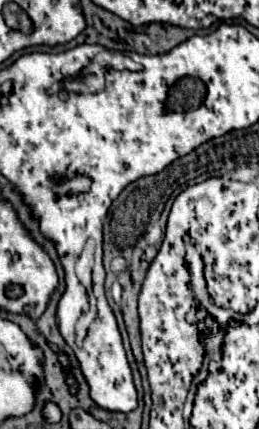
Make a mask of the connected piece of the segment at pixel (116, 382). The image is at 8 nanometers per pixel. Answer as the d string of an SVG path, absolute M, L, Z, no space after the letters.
M100 263L96 265L98 271L94 271L94 279L92 279L92 287L94 287L94 297L96 297L96 319L92 321L88 335L84 339L84 347L78 349L74 347L74 355L80 363L80 369L90 385L90 397L96 401L98 407L108 409L108 411L120 411L120 413L130 413L138 407L138 395L136 395L136 387L132 383L132 371L126 359L126 351L122 347L122 337L118 331L118 323L116 317L106 301L106 293L104 293L104 267L100 267Z

